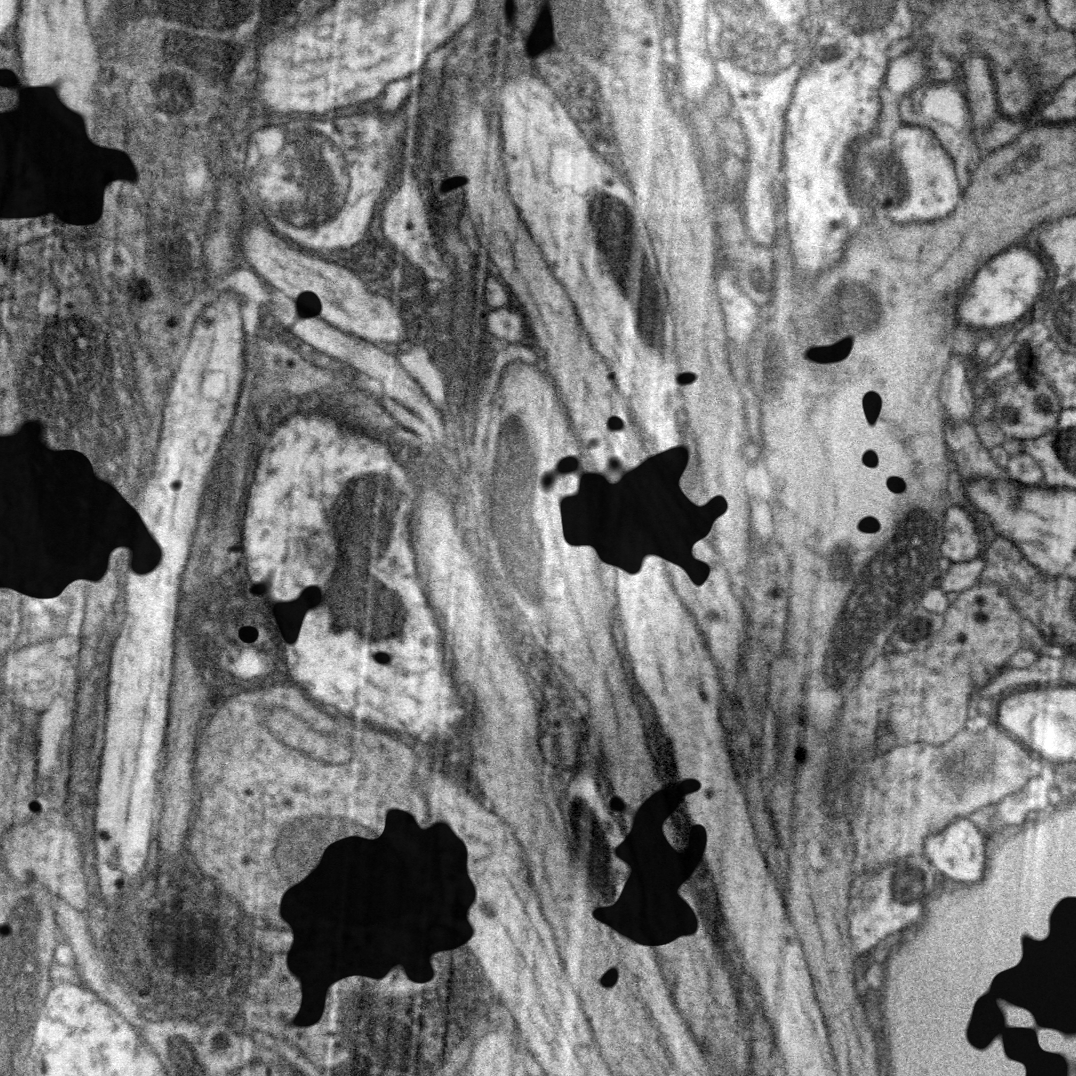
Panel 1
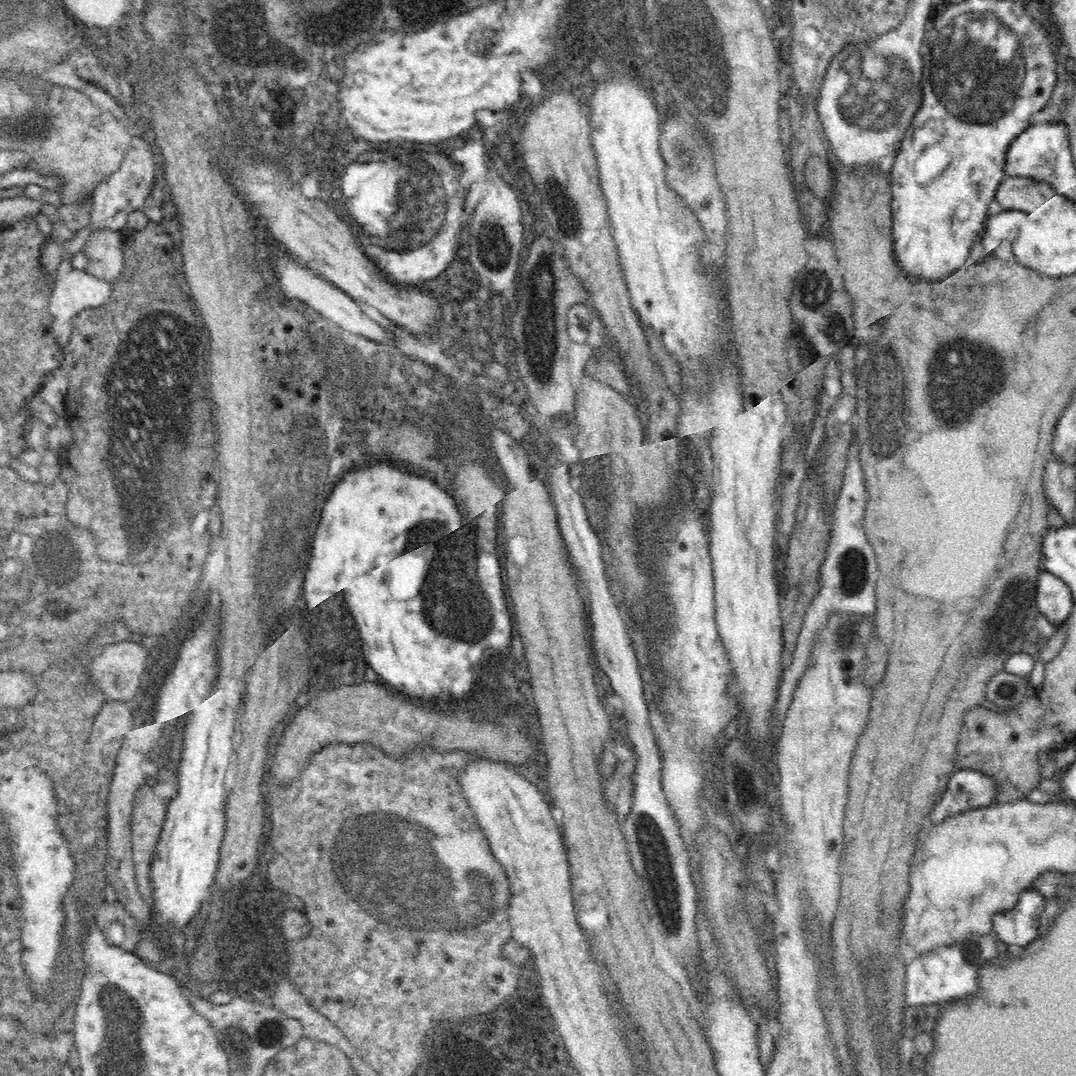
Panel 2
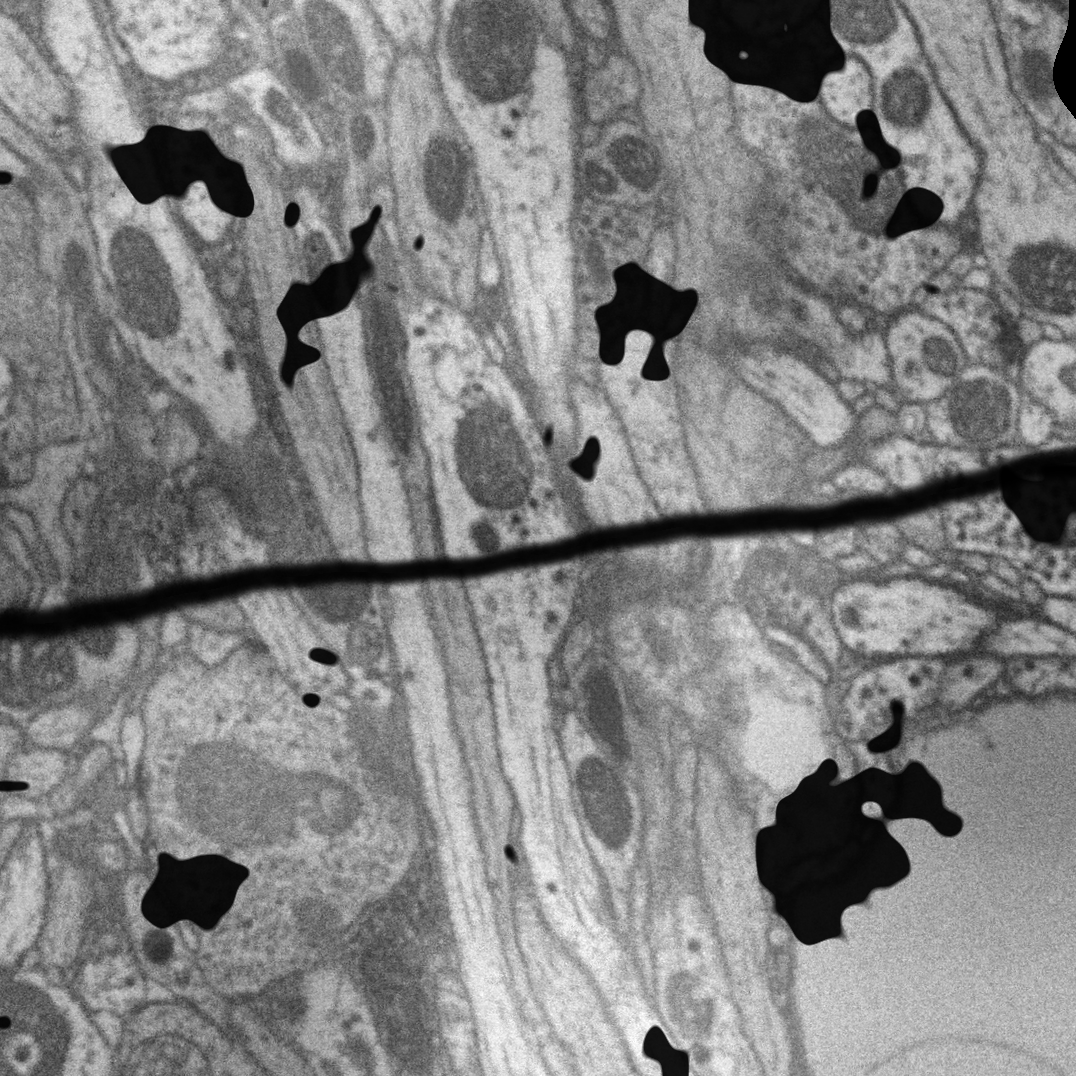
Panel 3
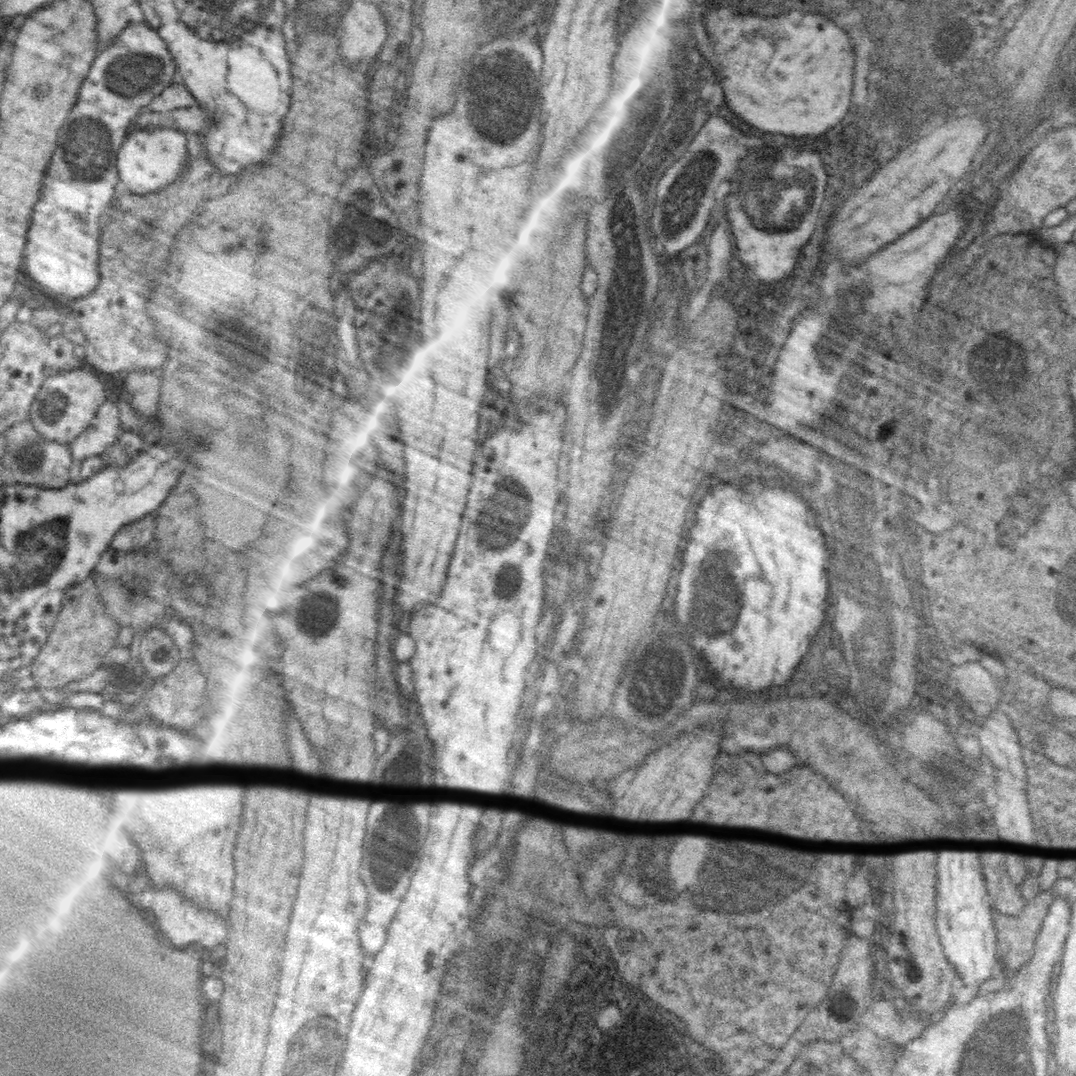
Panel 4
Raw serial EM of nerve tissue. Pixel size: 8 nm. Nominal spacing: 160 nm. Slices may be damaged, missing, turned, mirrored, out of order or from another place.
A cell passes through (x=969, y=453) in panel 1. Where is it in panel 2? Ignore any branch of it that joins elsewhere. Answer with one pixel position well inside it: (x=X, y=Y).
(x=1061, y=480)

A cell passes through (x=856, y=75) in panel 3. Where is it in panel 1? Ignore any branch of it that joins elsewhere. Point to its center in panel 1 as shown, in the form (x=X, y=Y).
(x=902, y=179)

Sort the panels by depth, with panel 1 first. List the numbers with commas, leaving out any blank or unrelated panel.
1, 2, 4, 3

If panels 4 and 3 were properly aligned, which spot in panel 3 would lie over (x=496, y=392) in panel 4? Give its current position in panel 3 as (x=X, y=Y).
(x=494, y=336)

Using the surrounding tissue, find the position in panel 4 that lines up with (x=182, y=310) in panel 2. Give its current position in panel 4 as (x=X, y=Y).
(x=978, y=321)

